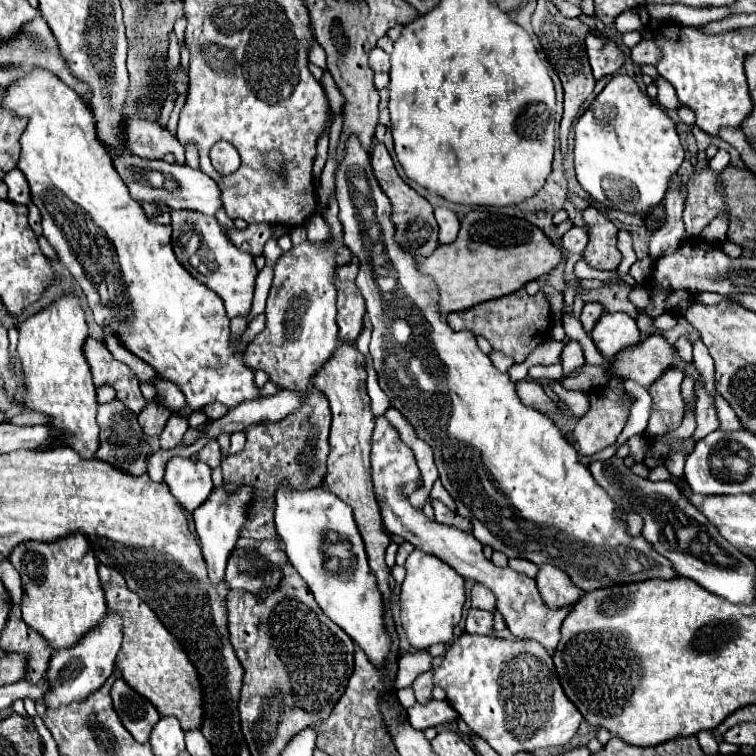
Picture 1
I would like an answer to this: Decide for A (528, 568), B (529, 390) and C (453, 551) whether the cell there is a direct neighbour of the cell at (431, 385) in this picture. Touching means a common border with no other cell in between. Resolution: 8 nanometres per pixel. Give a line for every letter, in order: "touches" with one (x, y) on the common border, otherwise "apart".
A: touches (526, 559)
B: touches (526, 404)
C: touches (476, 538)

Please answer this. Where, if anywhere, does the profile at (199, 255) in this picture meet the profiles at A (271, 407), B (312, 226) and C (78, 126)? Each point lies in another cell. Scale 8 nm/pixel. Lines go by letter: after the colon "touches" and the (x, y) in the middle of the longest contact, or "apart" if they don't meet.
A: apart
B: apart
C: touches (194, 277)

